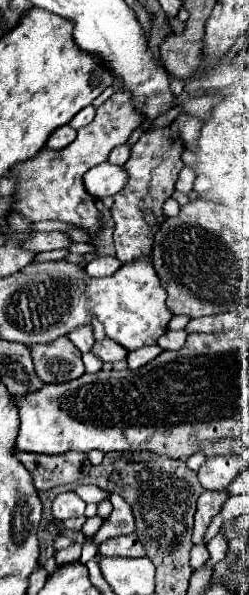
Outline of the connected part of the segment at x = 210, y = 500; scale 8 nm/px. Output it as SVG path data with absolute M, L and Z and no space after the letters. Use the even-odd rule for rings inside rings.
M203 490L203 494L197 500L197 512L195 512L195 528L193 528L193 542L203 544L203 536L207 526L211 524L211 518L221 512L221 506L231 494L227 490Z

